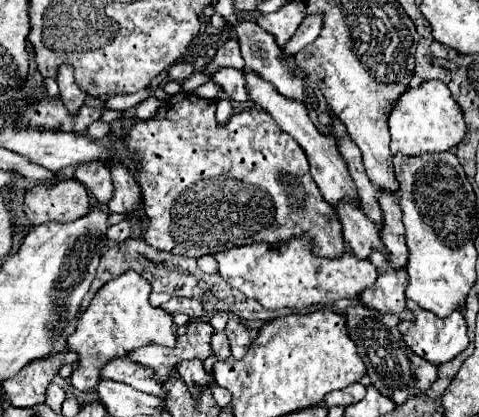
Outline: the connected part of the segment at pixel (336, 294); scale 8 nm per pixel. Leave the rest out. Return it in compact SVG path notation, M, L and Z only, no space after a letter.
M294 238L292 242L284 242L280 246L268 246L268 244L252 244L252 246L242 246L242 248L232 248L218 252L216 256L218 262L218 274L232 286L238 288L242 294L248 298L258 300L266 310L280 310L280 308L308 308L308 306L326 306L334 304L336 300L342 298L358 298L368 286L374 286L376 282L376 268L372 266L370 260L358 260L354 254L346 252L336 260L328 258L318 258L312 254L310 244L306 238Z

